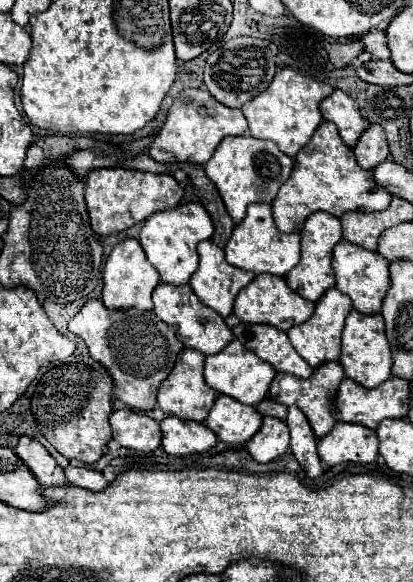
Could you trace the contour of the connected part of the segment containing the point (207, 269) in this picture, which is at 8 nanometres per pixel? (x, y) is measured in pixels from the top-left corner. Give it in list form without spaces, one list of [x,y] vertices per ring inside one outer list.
[[[212,241],[198,243],[198,255],[200,255],[200,267],[192,275],[190,287],[198,295],[198,299],[202,299],[204,305],[212,307],[218,315],[228,317],[232,313],[232,305],[234,305],[234,299],[236,299],[238,291],[242,287],[246,287],[254,279],[254,273],[238,269],[238,267],[232,267],[230,263],[226,263],[224,251],[220,247],[216,247]]]

